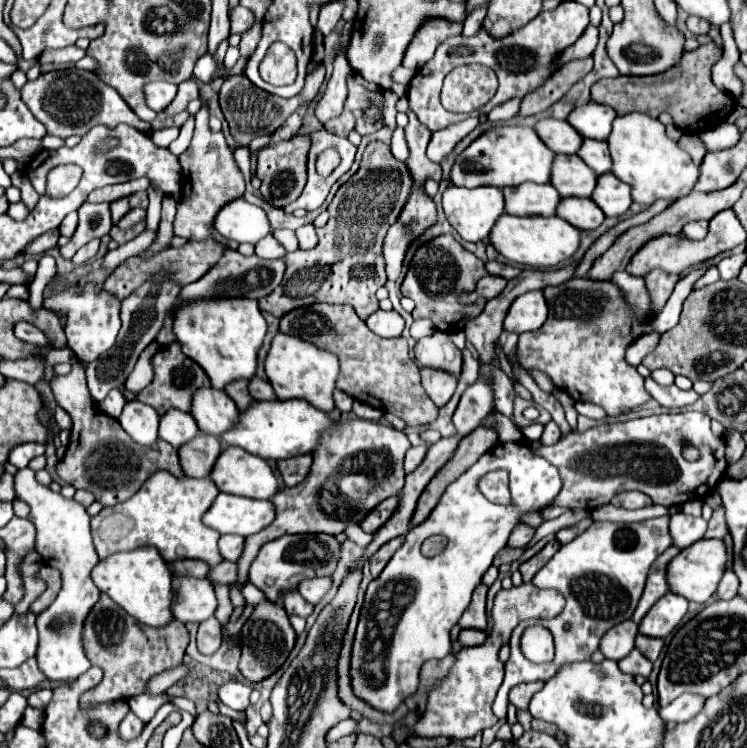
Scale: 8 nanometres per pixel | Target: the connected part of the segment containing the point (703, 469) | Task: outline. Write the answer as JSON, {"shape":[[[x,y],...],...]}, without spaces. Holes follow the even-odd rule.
{"shape":[[[680,412],[680,414],[658,414],[658,416],[646,416],[646,418],[636,418],[636,420],[628,420],[628,422],[614,422],[614,424],[602,424],[602,426],[594,426],[586,432],[572,432],[564,438],[560,438],[560,442],[552,444],[552,446],[542,446],[542,448],[536,448],[534,450],[538,456],[544,456],[548,462],[552,462],[558,472],[560,472],[560,478],[562,478],[562,490],[558,494],[558,498],[554,500],[554,504],[560,504],[560,506],[568,506],[568,508],[588,508],[588,510],[594,510],[594,508],[600,508],[604,504],[608,504],[612,500],[614,494],[618,492],[624,492],[624,490],[640,490],[644,494],[648,494],[652,498],[654,504],[660,504],[660,506],[682,506],[684,502],[688,500],[696,500],[696,498],[702,498],[706,496],[710,490],[714,490],[714,486],[718,484],[718,480],[722,480],[722,476],[726,474],[726,468],[728,468],[728,462],[726,462],[726,438],[724,436],[716,436],[710,428],[710,418],[702,412]],[[680,440],[690,440],[692,444],[696,444],[700,448],[700,458],[696,462],[688,462],[682,458],[682,442]]]}

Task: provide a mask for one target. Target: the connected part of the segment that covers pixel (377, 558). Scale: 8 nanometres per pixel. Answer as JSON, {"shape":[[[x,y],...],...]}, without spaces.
{"shape":[[[404,536],[394,538],[394,540],[386,542],[384,546],[380,546],[380,550],[370,558],[370,572],[372,572],[374,578],[380,576],[380,572],[382,572],[384,566],[386,566],[386,562],[392,558],[392,554],[394,554],[402,544],[404,544]]]}

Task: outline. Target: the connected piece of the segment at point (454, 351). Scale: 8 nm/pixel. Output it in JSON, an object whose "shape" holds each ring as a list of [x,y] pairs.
{"shape":[[[434,332],[432,336],[418,340],[414,346],[414,356],[422,368],[444,370],[456,378],[462,374],[462,352],[444,332]]]}

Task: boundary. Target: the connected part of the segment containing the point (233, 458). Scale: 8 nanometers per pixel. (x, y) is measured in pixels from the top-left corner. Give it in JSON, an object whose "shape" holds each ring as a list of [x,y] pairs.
{"shape":[[[236,446],[222,450],[210,478],[218,490],[254,500],[270,500],[278,492],[278,480],[268,462]]]}

